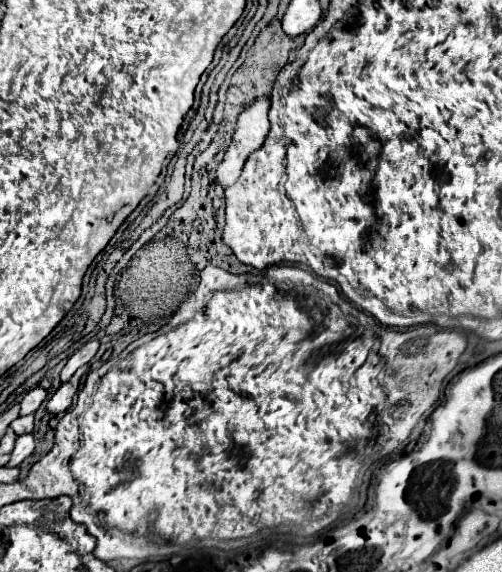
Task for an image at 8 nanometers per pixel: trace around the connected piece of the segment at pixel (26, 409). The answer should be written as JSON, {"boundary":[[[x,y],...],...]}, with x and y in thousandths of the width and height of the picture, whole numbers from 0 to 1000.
{"boundary":[[[70,677],[70,680],[62,680],[50,694],[46,694],[46,701],[42,701],[42,726],[58,726],[58,722],[70,722],[74,719],[74,712],[90,701],[90,694],[94,694],[94,684],[86,680],[86,677]]]}

